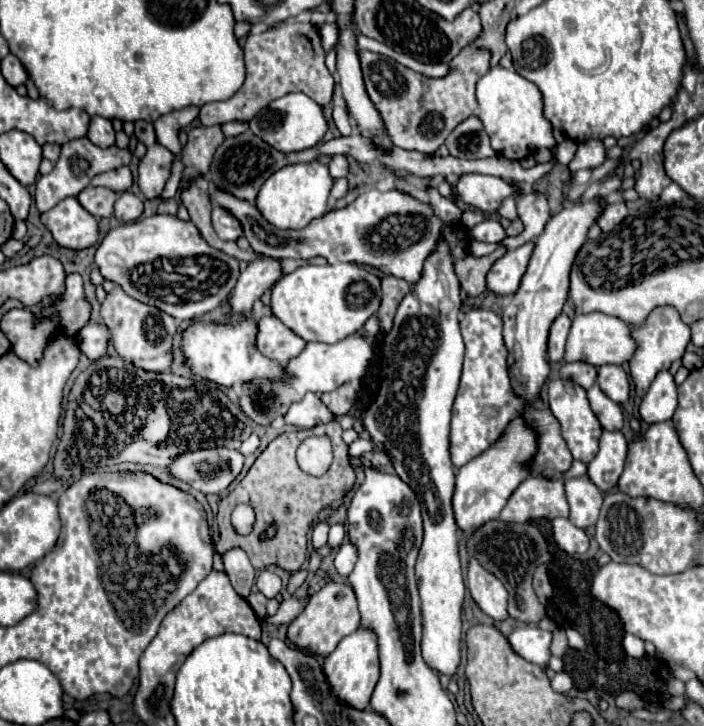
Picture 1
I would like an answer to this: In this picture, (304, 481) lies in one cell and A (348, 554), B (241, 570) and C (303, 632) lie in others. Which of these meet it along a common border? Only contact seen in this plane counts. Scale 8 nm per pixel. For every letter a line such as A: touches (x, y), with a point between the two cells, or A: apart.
A: apart
B: touches (247, 555)
C: apart

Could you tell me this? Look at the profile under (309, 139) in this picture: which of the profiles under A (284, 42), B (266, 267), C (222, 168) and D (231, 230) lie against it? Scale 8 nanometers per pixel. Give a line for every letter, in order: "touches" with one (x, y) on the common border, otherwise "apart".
A: touches (284, 95)
B: apart
C: touches (268, 143)
D: apart

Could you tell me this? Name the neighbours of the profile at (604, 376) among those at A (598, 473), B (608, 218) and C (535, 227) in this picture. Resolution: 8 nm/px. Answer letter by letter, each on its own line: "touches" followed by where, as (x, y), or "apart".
A: apart
B: apart
C: apart

